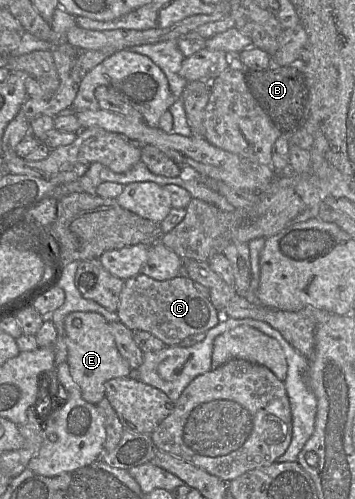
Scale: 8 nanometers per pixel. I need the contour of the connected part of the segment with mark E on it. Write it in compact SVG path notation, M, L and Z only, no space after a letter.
M72 312L65 318L64 328L70 374L80 387L83 399L97 405L105 397L105 383L113 378L129 377L131 367L119 353L110 329L110 323L102 315L96 312Z

